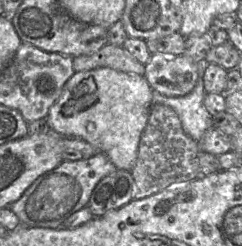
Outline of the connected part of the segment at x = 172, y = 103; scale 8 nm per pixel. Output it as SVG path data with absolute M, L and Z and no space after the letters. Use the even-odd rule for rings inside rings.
M205 59L197 62L198 79L194 89L181 97L166 97L153 90L153 104L163 104L172 108L178 115L187 135L199 141L213 128L213 117L204 105L205 90L203 75L208 65Z

